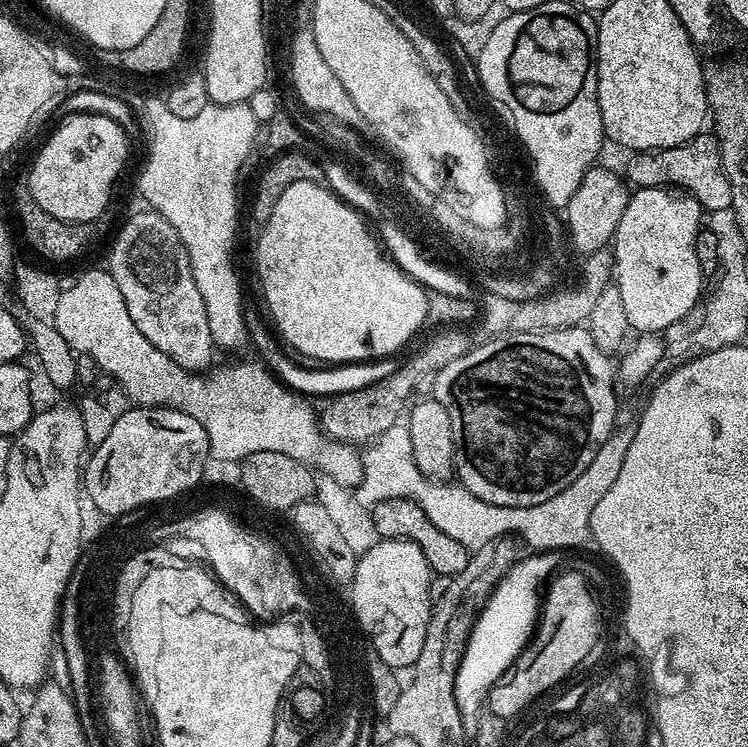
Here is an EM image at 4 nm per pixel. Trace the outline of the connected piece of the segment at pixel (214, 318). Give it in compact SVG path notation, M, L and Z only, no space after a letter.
M209 102L206 110L202 114L194 114L194 118L178 118L178 114L170 114L167 103L147 104L142 108L143 115L148 116L148 124L152 127L152 145L148 148L148 161L144 164L144 169L140 172L140 192L144 195L144 200L149 209L155 210L178 230L182 242L186 246L186 254L190 258L190 266L194 274L194 282L198 282L198 290L206 302L206 322L210 322L210 334L212 343L217 349L220 348L240 348L249 339L250 332L244 328L244 300L240 297L240 280L236 277L236 268L232 265L232 243L236 240L236 179L240 176L240 167L244 164L244 159L248 155L253 155L254 145L258 135L258 125L254 118L254 110L245 102L242 104L214 104Z

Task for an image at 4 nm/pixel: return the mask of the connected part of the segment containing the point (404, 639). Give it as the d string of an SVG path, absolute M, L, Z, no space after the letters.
M381 538L370 550L359 553L355 561L350 589L354 620L390 668L411 669L418 654L422 654L422 641L432 613L430 582L433 575L426 554L413 540Z

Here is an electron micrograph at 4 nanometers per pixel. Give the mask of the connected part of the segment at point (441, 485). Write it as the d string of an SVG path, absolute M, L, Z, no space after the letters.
M399 423L377 436L363 449L364 469L355 493L365 506L380 504L384 500L415 500L418 506L422 506L426 518L438 526L438 530L450 534L450 538L462 542L462 546L470 550L486 546L503 536L515 536L532 550L576 548L579 544L589 543L592 535L590 514L594 514L594 506L598 506L606 490L610 490L610 486L614 486L618 479L622 462L626 462L626 450L630 450L633 438L634 427L616 428L606 438L606 442L598 446L598 454L590 458L590 466L586 466L586 470L582 470L582 474L578 474L578 478L574 478L566 490L558 490L554 498L546 498L546 502L538 502L538 506L515 508L482 502L482 498L474 498L474 494L470 494L470 490L458 482L445 482L425 476L416 461L408 429Z

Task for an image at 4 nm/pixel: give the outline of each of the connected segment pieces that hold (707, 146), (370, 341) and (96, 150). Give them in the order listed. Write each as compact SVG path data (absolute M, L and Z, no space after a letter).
M701 134L669 148L633 152L629 158L626 180L636 188L671 188L693 196L705 213L731 209L730 182L724 173L720 143L712 134Z
M294 182L294 186L286 186L286 191L282 194L282 198L278 198L278 202L274 206L274 210L270 214L270 218L266 221L263 221L262 227L264 228L260 232L260 241L256 244L256 272L260 275L260 284L264 287L264 300L268 303L268 312L272 315L272 320L276 323L275 331L279 333L282 337L284 335L283 343L287 345L289 349L297 348L298 351L301 352L304 356L313 356L313 361L316 362L368 362L371 361L373 358L388 358L391 357L393 354L392 352L396 352L399 350L400 347L403 346L404 343L407 342L408 339L411 338L412 335L415 334L416 331L419 330L420 327L425 327L427 318L428 318L428 298L425 292L425 289L422 288L416 281L412 280L406 273L404 273L397 264L393 263L391 259L386 255L384 248L381 245L381 242L377 237L374 235L373 229L372 232L370 229L364 225L365 218L359 211L353 208L348 203L345 203L343 200L340 199L339 196L336 195L328 186L325 186L323 183L315 184L314 182Z
M72 114L67 119L41 146L32 172L27 173L29 190L46 214L75 224L88 224L103 214L112 196L112 187L128 160L130 136L105 116Z

